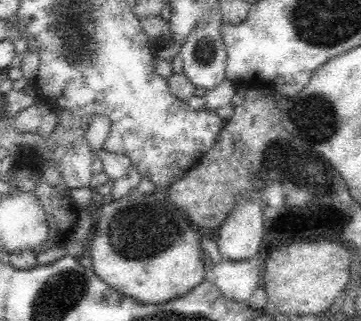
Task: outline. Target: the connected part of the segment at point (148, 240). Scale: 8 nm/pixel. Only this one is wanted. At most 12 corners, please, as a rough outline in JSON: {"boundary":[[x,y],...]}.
{"boundary":[[156,193],[105,203],[92,270],[139,303],[204,280],[201,235]]}

